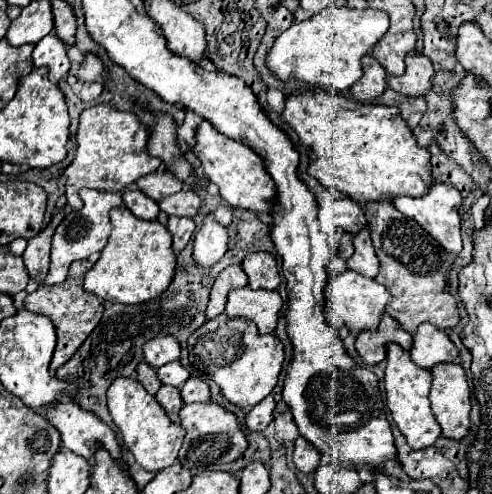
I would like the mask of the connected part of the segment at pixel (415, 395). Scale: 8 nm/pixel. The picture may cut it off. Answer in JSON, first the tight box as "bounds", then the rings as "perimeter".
{"bounds":[384,344,442,450],"perimeter":[[[388,344],[388,358],[386,358],[386,376],[384,376],[384,386],[386,386],[386,404],[388,410],[400,428],[400,432],[406,436],[406,442],[412,450],[428,448],[436,442],[436,438],[442,434],[440,424],[436,422],[430,402],[428,402],[428,392],[430,392],[430,370],[424,370],[416,366],[410,358],[410,354],[398,346],[398,344]]]}

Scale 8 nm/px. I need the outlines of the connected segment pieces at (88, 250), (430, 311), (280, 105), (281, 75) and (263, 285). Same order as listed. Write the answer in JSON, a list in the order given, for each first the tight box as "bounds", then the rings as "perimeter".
[{"bounds":[44,190,122,284],"perimeter":[[[80,190],[80,198],[84,202],[84,208],[78,212],[70,212],[64,216],[64,220],[60,222],[60,226],[54,230],[52,236],[52,250],[50,250],[50,274],[46,276],[44,284],[60,284],[64,282],[66,274],[68,274],[68,266],[74,260],[86,260],[90,254],[100,252],[106,244],[106,236],[110,232],[108,226],[108,210],[112,206],[122,204],[120,192],[112,194],[112,192],[98,192],[98,190]]]},{"bounds":[364,202,460,334],"perimeter":[[[390,202],[366,204],[364,214],[368,218],[376,256],[380,260],[380,272],[374,280],[384,284],[392,294],[386,314],[400,322],[400,326],[410,334],[414,334],[420,322],[430,322],[440,330],[450,330],[456,326],[460,320],[456,298],[448,292],[448,272],[452,268],[452,258],[428,232],[400,214]]]},{"bounds":[267,89,286,113],"perimeter":[[[267,89],[267,104],[277,113],[281,113],[284,109],[284,101],[286,96],[281,90]]]},{"bounds":[266,6,390,90],"perimeter":[[[330,6],[328,12],[318,12],[308,20],[294,22],[284,34],[280,34],[266,56],[266,66],[274,78],[286,82],[322,84],[332,90],[350,88],[360,76],[360,58],[372,50],[372,46],[386,34],[390,22],[382,10],[352,10]]]},{"bounds":[242,252,280,290],"perimeter":[[[252,252],[244,258],[242,268],[248,276],[246,285],[252,289],[276,290],[280,284],[278,264],[268,252]]]}]

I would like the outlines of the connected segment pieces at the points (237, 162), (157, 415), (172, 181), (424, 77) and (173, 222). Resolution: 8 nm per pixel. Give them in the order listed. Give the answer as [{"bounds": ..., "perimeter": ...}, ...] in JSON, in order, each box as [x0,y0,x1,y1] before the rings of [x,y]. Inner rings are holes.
[{"bounds":[192,120,276,212],"perimeter":[[[202,120],[194,136],[196,144],[192,154],[200,160],[204,176],[214,182],[220,190],[220,196],[234,208],[244,208],[252,212],[270,212],[276,198],[276,188],[270,174],[262,168],[262,158],[252,152],[248,146],[220,134],[210,122]]]},{"bounds":[108,378,184,472],"perimeter":[[[116,378],[108,388],[108,408],[114,424],[120,428],[124,444],[134,454],[134,460],[148,472],[160,472],[176,462],[178,450],[184,442],[184,428],[172,424],[164,408],[150,396],[134,378]]]},{"bounds":[136,172,184,202],"perimeter":[[[164,172],[148,174],[148,176],[140,178],[136,184],[146,196],[150,196],[156,202],[184,190],[184,184],[178,178],[172,178],[172,174],[164,174]]]},{"bounds":[388,54,432,96],"perimeter":[[[408,54],[404,62],[406,72],[402,76],[390,76],[388,84],[404,96],[424,96],[426,90],[432,88],[432,62],[422,54]]]},{"bounds":[166,216,194,254],"perimeter":[[[170,216],[168,224],[166,224],[168,232],[172,234],[172,246],[174,252],[178,254],[182,248],[186,248],[186,244],[190,242],[190,236],[194,232],[194,222],[192,218],[180,218],[180,216]]]}]

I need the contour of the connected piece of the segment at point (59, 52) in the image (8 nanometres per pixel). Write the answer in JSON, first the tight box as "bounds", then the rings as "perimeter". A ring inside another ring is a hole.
{"bounds":[32,34,70,82],"perimeter":[[[54,34],[44,36],[34,46],[32,60],[34,60],[34,66],[48,66],[48,70],[50,70],[48,78],[52,82],[58,82],[70,68],[70,60],[66,56],[66,48],[60,42],[60,38],[56,38]]]}

